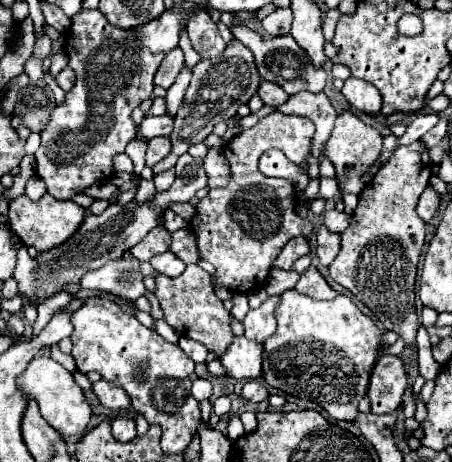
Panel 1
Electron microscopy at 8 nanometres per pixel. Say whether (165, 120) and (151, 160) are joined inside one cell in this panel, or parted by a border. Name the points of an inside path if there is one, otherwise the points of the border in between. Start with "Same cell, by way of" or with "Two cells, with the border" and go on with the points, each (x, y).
Two cells, with the border (147, 141), (153, 139), (154, 137), (170, 136)

